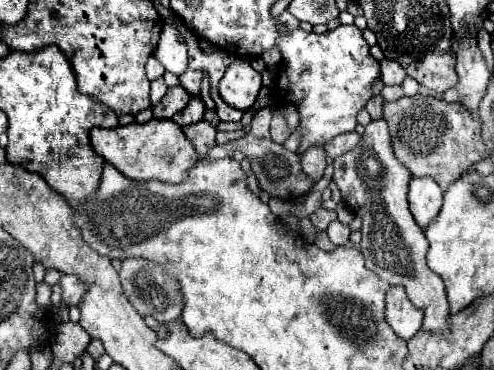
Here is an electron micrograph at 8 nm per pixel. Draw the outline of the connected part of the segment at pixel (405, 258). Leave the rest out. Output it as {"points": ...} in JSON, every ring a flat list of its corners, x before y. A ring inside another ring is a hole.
{"points":[[385,119,371,121,365,127,365,133,357,149,337,157,333,167,335,167,333,181,337,183,343,195,343,203,363,219,361,253,365,257,365,265,373,269,389,285,405,287,413,305,417,305,417,309,423,309,425,313,423,321,425,331,445,333,449,329,449,317,451,317,445,285,443,279,427,267,425,255,429,243,421,227,415,223,407,203,411,173,405,165,397,161,393,153,387,121]]}

